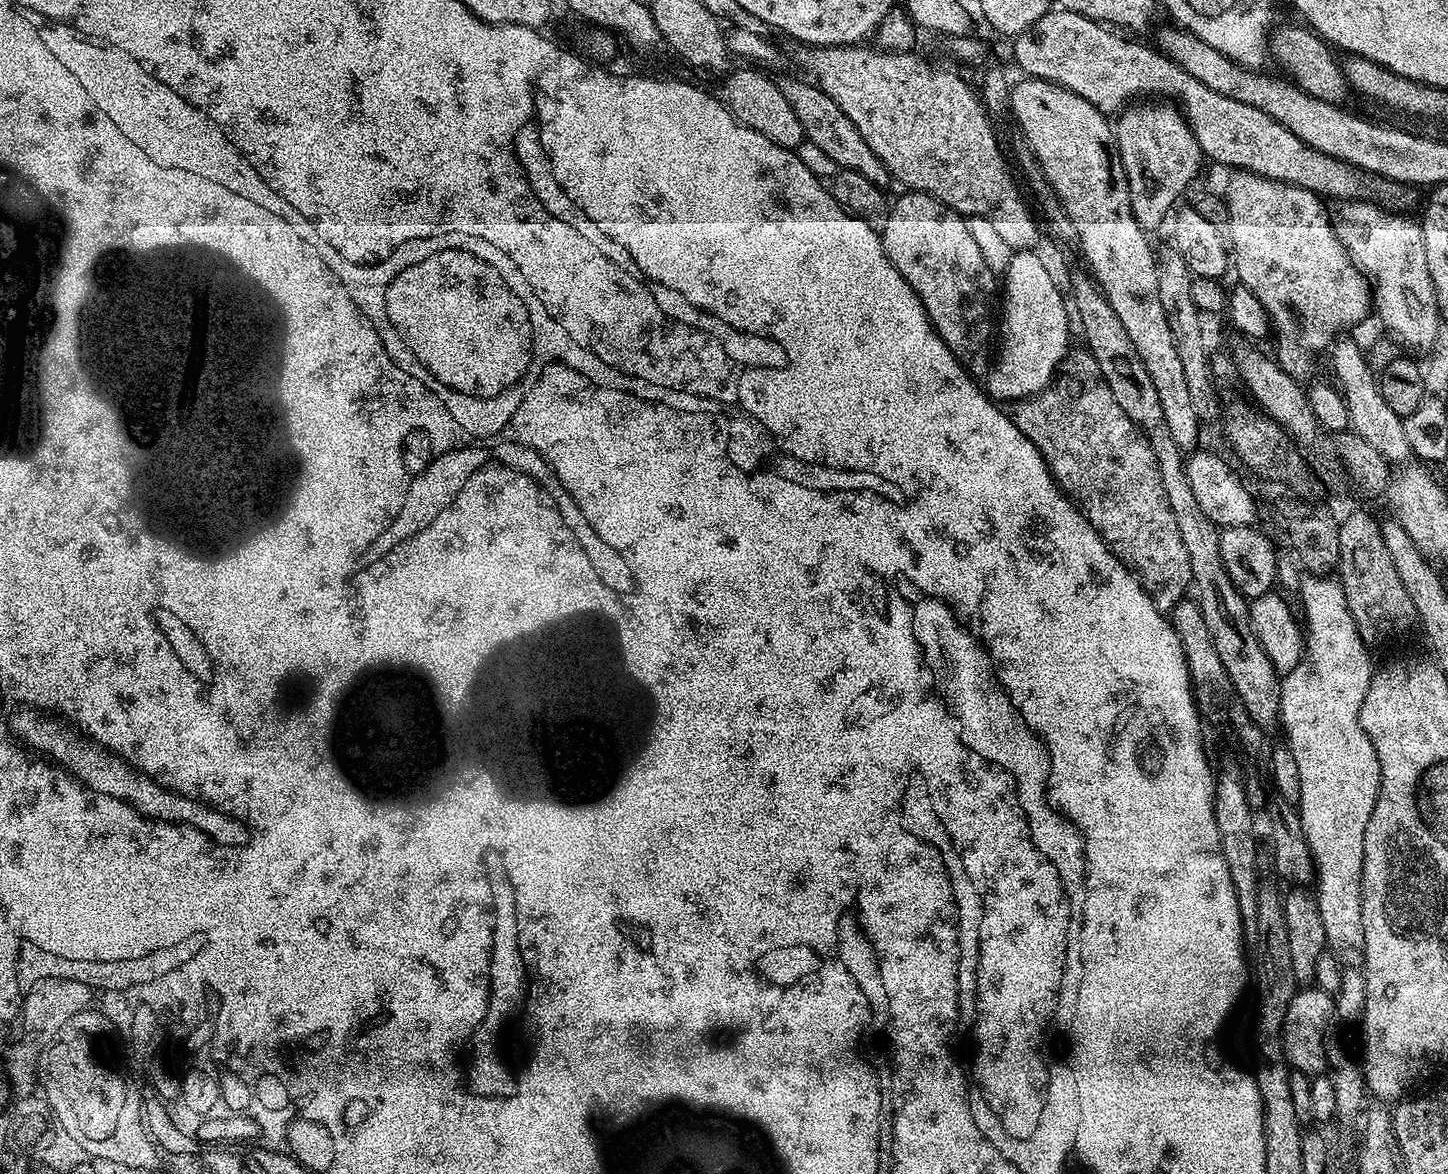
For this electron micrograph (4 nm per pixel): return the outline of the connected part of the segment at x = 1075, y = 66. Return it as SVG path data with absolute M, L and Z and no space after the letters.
M1053 7L1047 14L1045 14L1045 16L1038 18L1038 22L1034 22L1034 26L1030 26L1030 30L1026 30L1021 36L1015 37L1013 44L1016 45L1012 48L1012 56L1016 59L1017 66L1024 71L1021 73L1023 73L1025 77L1033 80L1045 80L1051 84L1062 86L1066 90L1070 90L1074 94L1078 94L1078 98L1086 98L1086 102L1090 102L1090 106L1094 106L1099 112L1103 112L1105 114L1119 113L1121 110L1129 107L1130 102L1139 101L1141 98L1163 98L1165 101L1175 102L1180 111L1183 112L1185 120L1188 121L1190 130L1194 134L1194 138L1198 142L1201 152L1204 153L1205 157L1207 157L1209 161L1213 160L1216 164L1225 164L1225 166L1228 167L1228 170L1253 172L1259 176L1270 178L1271 180L1286 182L1287 184L1293 184L1299 188L1305 188L1306 190L1317 193L1324 198L1329 198L1328 196L1337 196L1337 201L1340 202L1365 199L1369 202L1371 201L1371 203L1379 204L1381 208L1387 208L1393 212L1399 212L1401 214L1411 213L1411 208L1414 207L1416 203L1418 203L1417 205L1421 203L1421 193L1417 191L1415 187L1407 184L1399 184L1398 182L1387 180L1381 176L1371 176L1369 172L1363 172L1361 168L1354 168L1351 164L1347 164L1344 160L1339 160L1333 156L1327 156L1318 150L1314 150L1310 146L1306 146L1306 142L1302 142L1302 138L1298 138L1290 130L1286 130L1286 126L1282 126L1282 122L1278 122L1274 118L1270 118L1270 114L1266 114L1262 110L1258 110L1258 106L1246 106L1246 102L1238 102L1234 98L1218 94L1218 90L1210 90L1210 86L1202 86L1202 82L1198 82L1198 78L1194 78L1194 74L1186 74L1186 70L1182 70L1182 66L1175 64L1174 61L1172 61L1168 56L1165 56L1163 52L1157 50L1155 47L1152 47L1153 49L1147 48L1146 45L1139 44L1136 40L1139 39L1129 38L1127 35L1121 34L1119 31L1113 30L1111 27L1105 26L1103 23L1086 18L1082 14L1074 14L1065 8Z

